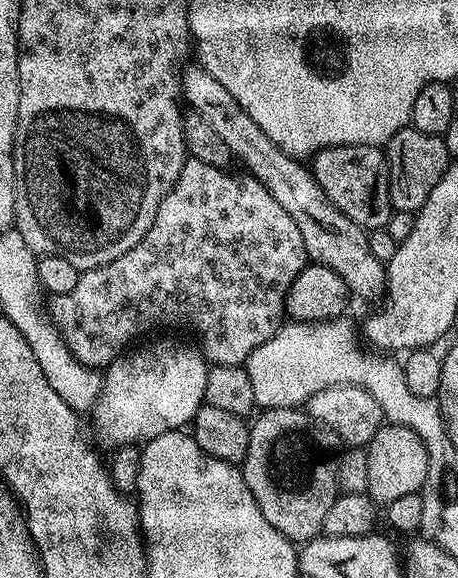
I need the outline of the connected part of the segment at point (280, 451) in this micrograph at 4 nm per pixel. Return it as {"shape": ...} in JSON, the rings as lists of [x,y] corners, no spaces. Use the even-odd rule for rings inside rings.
{"shape":[[[278,406],[268,408],[255,423],[251,423],[248,435],[250,448],[246,448],[246,456],[242,463],[242,473],[258,508],[262,508],[262,516],[282,532],[294,544],[303,544],[317,537],[323,531],[326,512],[330,512],[330,504],[338,497],[336,484],[337,459],[332,458],[330,451],[318,435],[308,435],[310,419],[303,409]]]}

